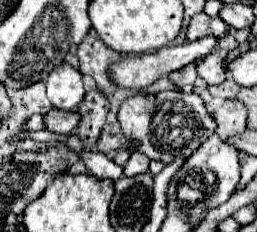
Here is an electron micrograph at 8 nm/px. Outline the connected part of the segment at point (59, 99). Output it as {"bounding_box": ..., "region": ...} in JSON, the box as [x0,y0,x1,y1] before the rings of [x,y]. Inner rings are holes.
{"bounding_box":[46,63,84,111],"region":[[[68,63],[58,65],[46,79],[48,85],[48,99],[56,109],[72,111],[84,99],[84,85],[82,73]]]}

